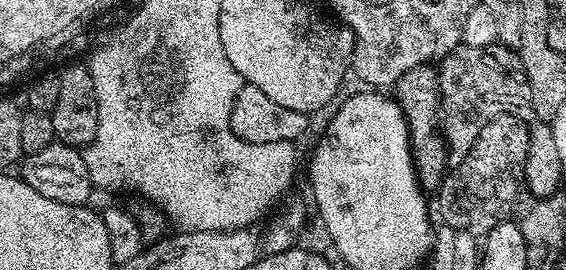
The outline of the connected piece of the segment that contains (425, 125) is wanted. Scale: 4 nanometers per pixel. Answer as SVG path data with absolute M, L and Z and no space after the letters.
M429 64L410 68L406 76L396 81L394 97L399 102L404 119L408 122L408 135L412 141L412 157L416 163L416 176L425 191L435 191L444 180L449 165L448 148L441 134L440 92L437 67Z

